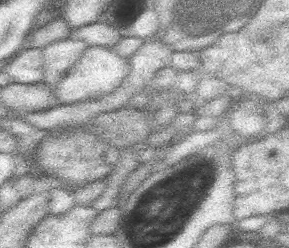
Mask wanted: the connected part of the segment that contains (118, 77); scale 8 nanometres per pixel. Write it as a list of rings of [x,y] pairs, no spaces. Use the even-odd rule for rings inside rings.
[[[88,47],[80,61],[72,67],[72,71],[60,81],[56,89],[56,97],[60,105],[70,105],[86,99],[98,99],[102,95],[112,93],[116,87],[122,85],[126,75],[130,73],[130,59],[124,59],[118,55],[116,47]]]

